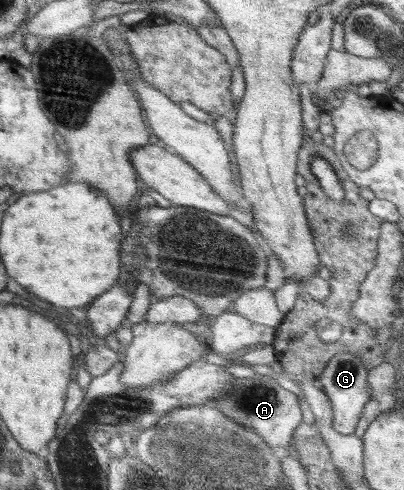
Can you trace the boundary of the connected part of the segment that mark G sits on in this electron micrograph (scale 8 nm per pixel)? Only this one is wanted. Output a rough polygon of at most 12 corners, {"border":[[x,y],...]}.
{"border":[[352,353],[318,378],[334,431],[353,435],[370,400],[366,365]]}

